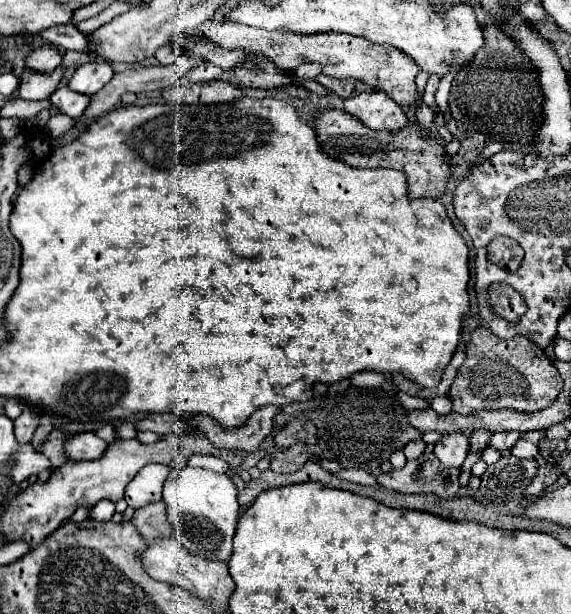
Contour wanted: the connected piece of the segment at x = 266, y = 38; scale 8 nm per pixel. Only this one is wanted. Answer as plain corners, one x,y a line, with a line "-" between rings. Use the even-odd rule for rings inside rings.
205,21
197,29
193,29
189,35
211,41
223,49
245,49
255,51
271,57
275,65
283,71
299,67
303,61
315,61
323,65
323,73
335,77
335,79
359,79
363,83
369,83
371,87
385,91
395,103
399,105
413,105
417,101
417,87
415,87
415,75
417,65
401,53
399,49
393,49
391,45
377,45
363,37
347,35
347,33
315,33
315,35
299,35
299,33
285,33
285,31
265,31
257,27
247,27
233,21

